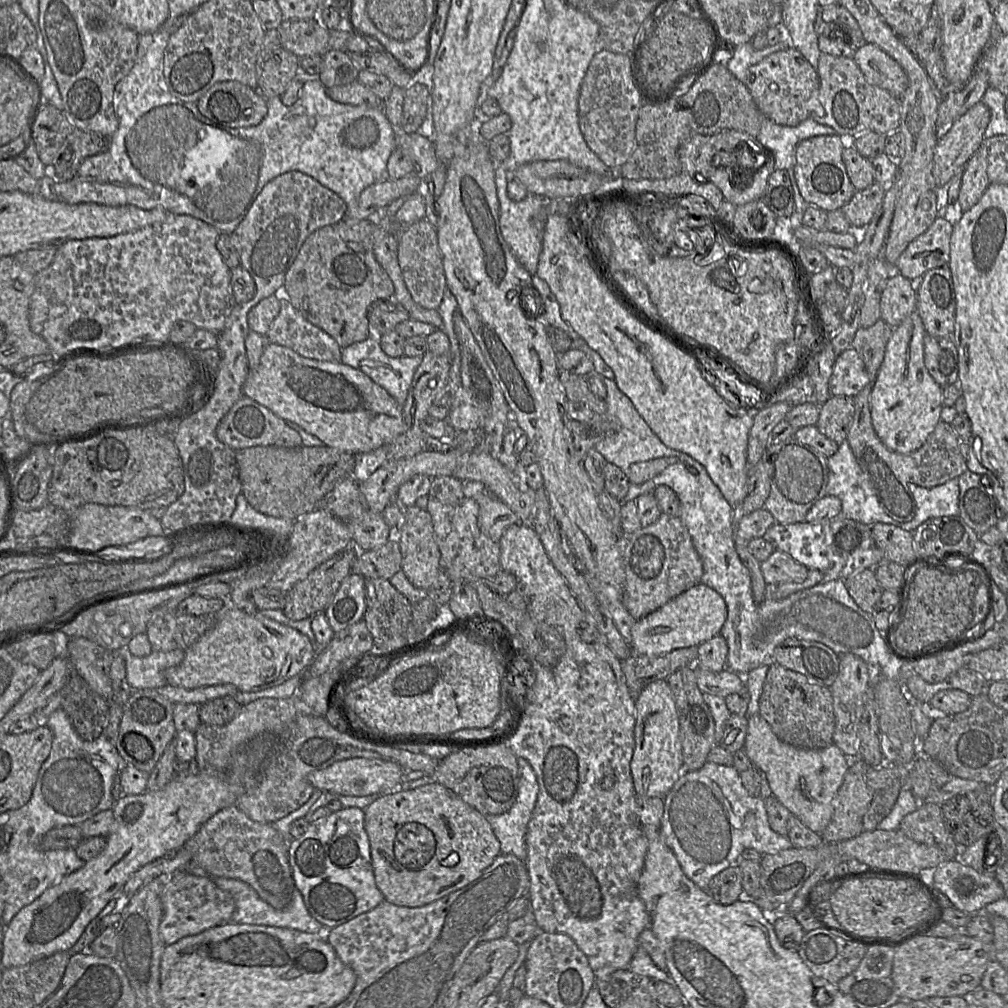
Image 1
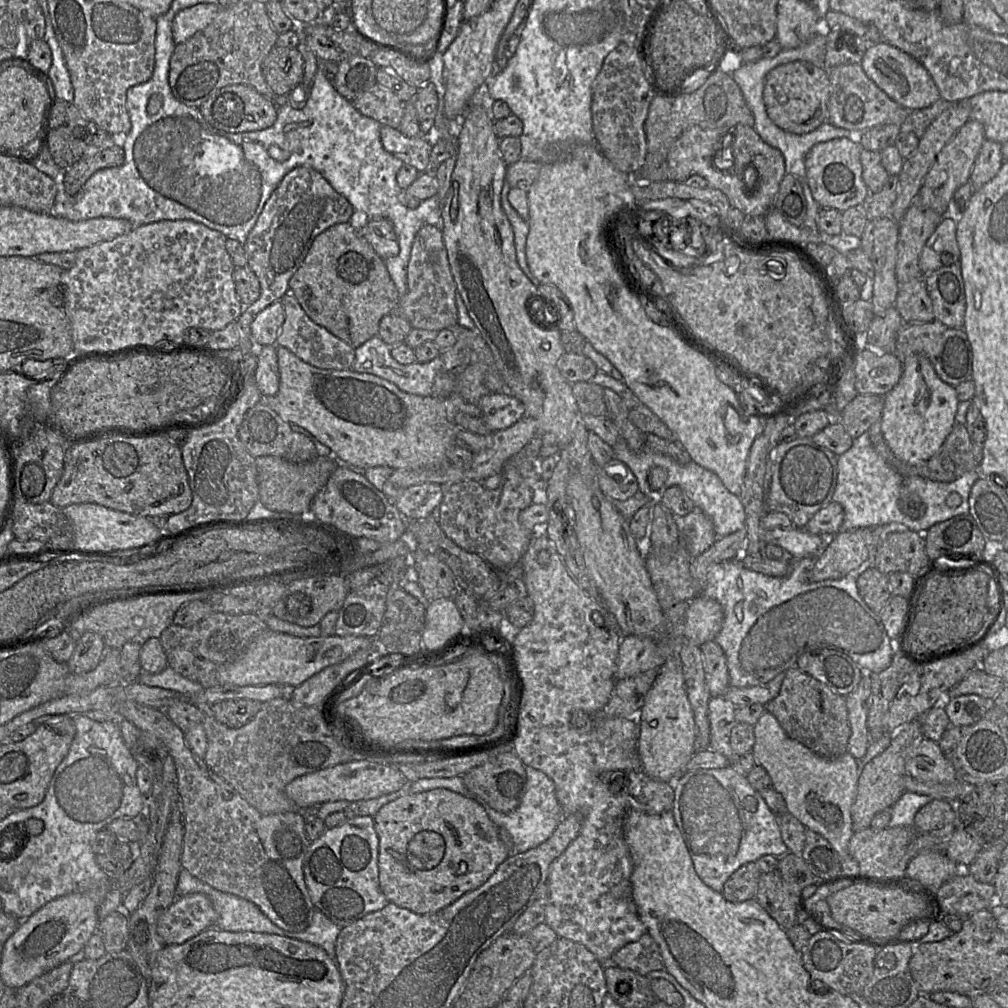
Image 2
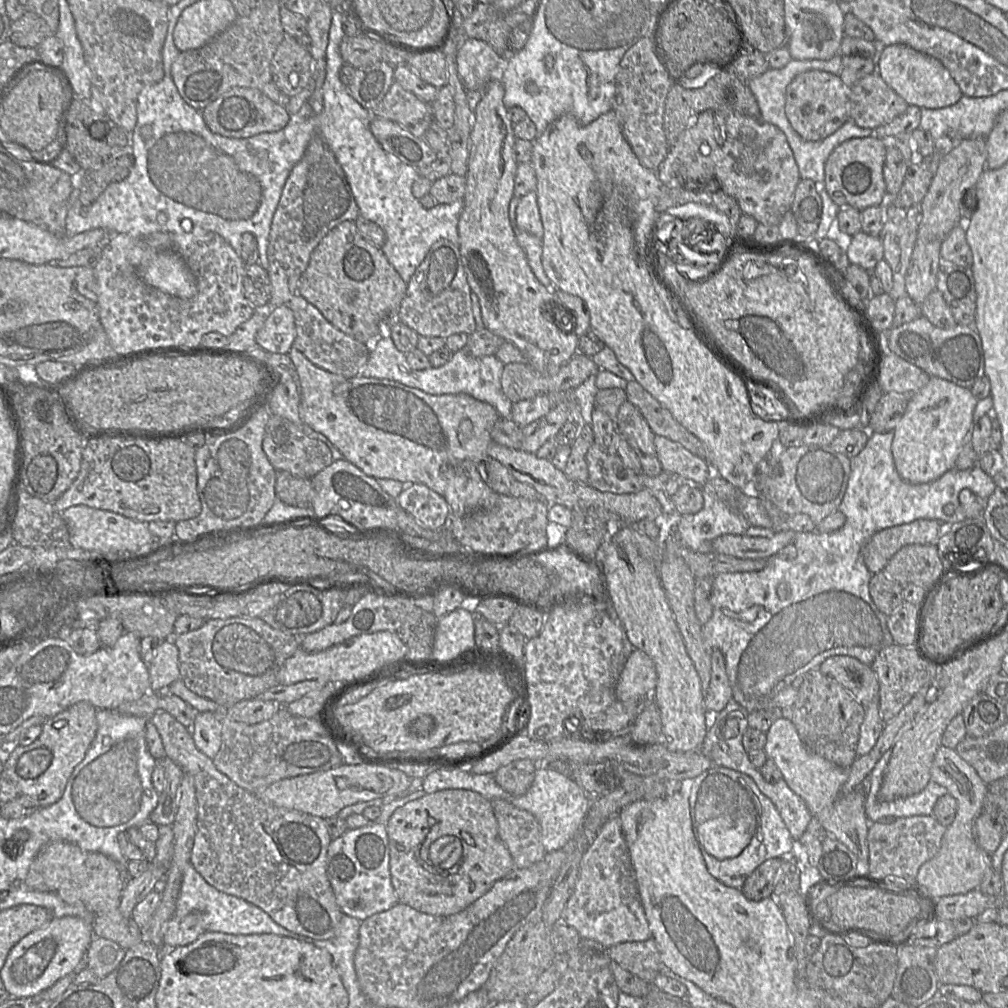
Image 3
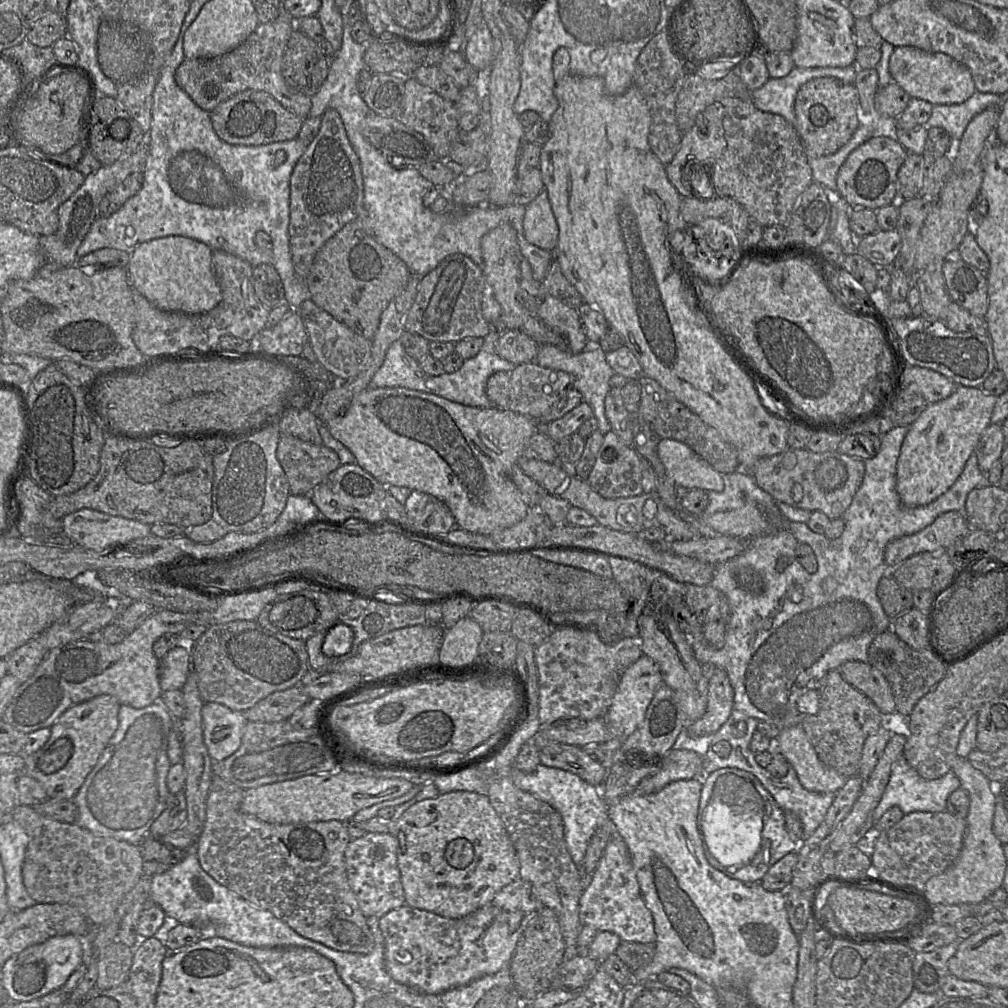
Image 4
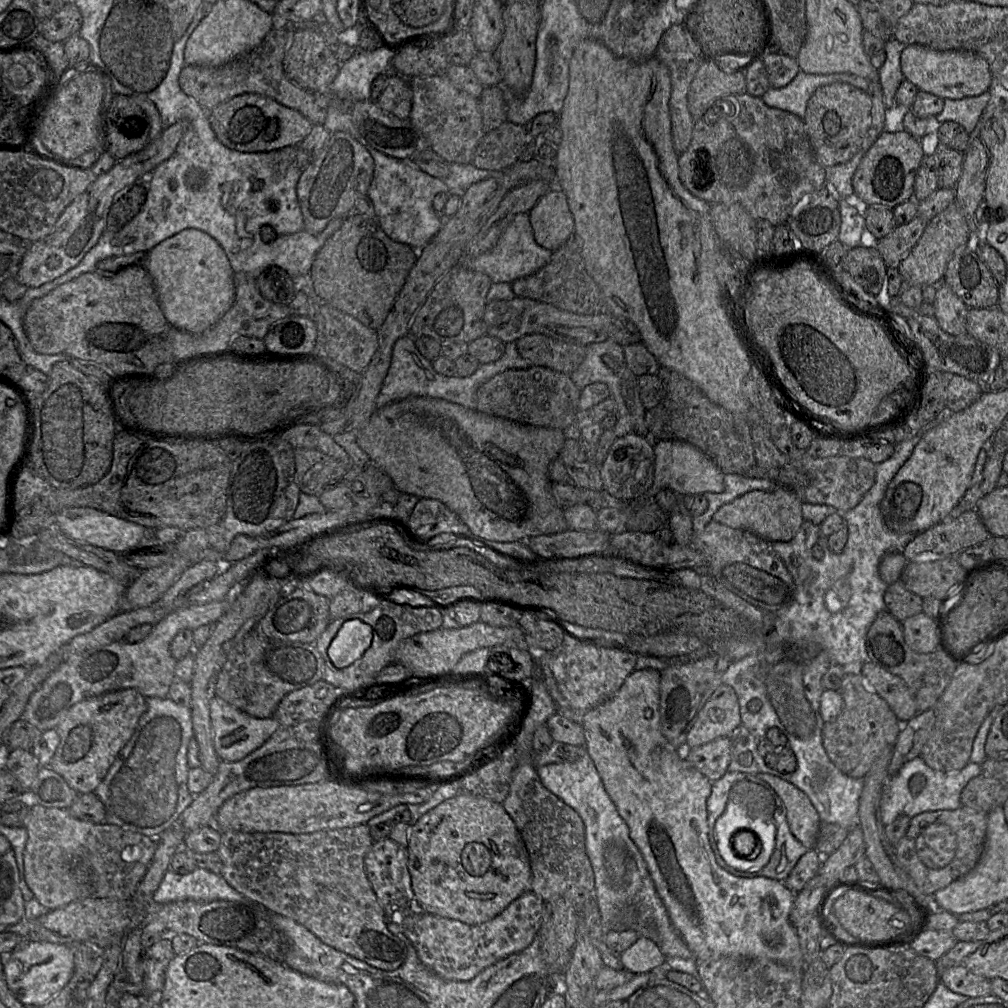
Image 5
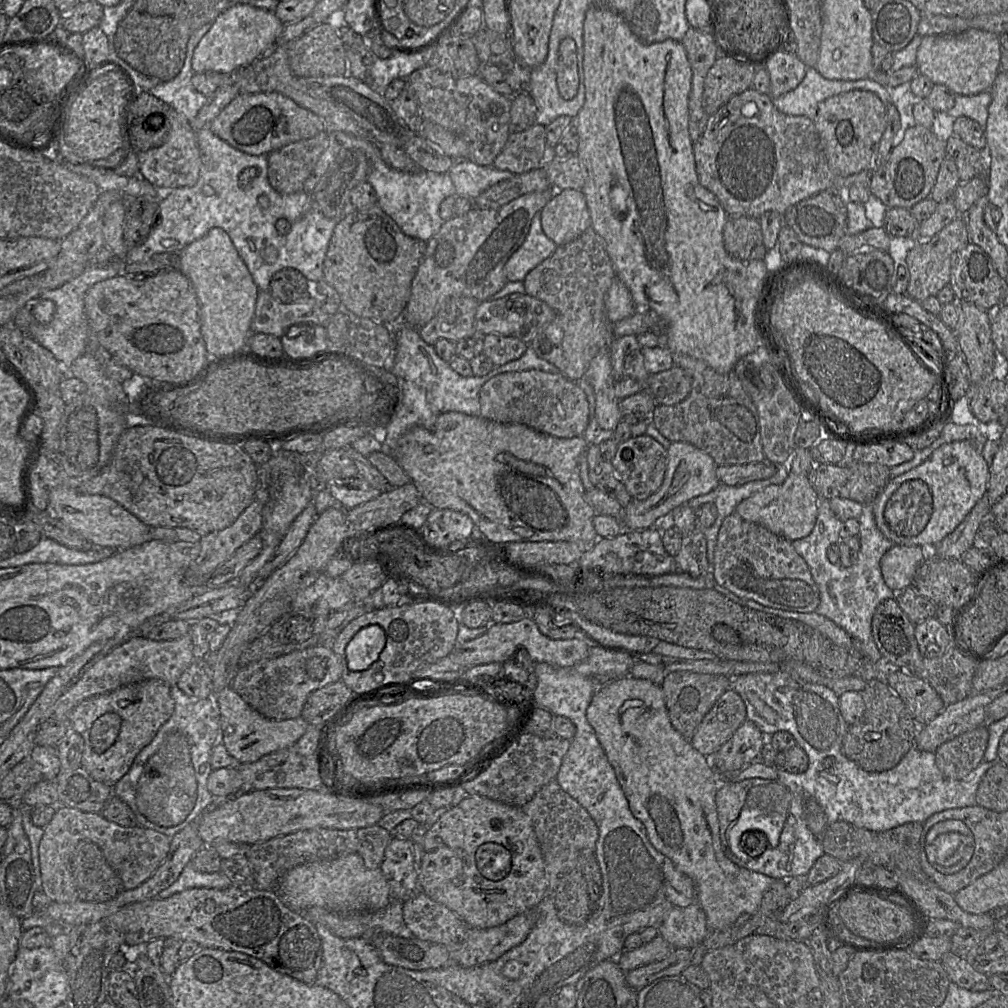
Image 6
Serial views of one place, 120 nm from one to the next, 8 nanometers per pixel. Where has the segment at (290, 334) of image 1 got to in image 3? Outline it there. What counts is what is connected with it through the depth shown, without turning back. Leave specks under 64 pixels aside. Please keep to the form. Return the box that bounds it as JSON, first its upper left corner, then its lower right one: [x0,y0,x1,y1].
[287,294,370,378]

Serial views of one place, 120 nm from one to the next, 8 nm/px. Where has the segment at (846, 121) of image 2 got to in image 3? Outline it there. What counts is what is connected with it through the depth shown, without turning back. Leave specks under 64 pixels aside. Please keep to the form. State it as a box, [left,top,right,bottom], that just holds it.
[849,73,909,129]

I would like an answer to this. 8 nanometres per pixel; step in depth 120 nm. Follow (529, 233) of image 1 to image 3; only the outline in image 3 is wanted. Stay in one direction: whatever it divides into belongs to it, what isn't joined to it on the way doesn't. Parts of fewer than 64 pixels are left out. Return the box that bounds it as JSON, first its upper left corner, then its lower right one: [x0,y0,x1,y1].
[510,196,552,289]

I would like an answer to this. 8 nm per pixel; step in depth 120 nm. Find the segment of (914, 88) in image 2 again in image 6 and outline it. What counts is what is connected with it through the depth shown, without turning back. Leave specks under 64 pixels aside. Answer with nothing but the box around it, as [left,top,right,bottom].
[916,29,1000,95]

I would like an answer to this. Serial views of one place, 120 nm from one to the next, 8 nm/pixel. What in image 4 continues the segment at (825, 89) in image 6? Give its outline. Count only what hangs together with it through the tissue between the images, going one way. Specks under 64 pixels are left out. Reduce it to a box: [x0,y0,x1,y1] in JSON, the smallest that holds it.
[751,65,857,128]

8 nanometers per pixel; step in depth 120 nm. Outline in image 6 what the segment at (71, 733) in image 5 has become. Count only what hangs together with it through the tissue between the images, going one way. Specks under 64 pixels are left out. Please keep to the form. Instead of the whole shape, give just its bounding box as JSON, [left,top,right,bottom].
[67,679,174,786]

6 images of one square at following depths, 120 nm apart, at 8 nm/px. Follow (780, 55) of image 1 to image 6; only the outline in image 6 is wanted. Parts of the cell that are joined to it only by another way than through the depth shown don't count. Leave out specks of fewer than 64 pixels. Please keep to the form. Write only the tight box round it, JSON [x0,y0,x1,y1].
[813,90,888,177]

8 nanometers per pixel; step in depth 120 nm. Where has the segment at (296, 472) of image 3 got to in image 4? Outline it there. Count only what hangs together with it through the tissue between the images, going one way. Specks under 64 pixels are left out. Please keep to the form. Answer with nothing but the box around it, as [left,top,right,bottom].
[276,435,341,495]

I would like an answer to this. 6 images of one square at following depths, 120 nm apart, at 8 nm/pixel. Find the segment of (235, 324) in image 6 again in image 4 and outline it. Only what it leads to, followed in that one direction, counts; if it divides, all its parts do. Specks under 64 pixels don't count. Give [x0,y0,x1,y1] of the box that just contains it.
[126,236,222,312]

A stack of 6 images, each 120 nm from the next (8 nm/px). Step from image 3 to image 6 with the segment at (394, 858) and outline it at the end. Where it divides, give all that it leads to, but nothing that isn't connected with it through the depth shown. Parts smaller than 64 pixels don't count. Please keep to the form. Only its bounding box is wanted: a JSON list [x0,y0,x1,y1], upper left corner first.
[419,795,549,929]

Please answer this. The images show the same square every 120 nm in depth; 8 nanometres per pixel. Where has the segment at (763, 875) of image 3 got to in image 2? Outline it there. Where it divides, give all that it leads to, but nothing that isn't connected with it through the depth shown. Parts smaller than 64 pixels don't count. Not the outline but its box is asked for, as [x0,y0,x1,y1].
[721,862,761,903]

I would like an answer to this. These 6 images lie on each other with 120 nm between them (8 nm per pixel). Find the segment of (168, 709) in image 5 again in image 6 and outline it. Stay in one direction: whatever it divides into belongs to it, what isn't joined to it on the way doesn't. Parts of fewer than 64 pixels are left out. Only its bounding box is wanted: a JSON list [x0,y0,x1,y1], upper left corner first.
[112,685,223,837]

